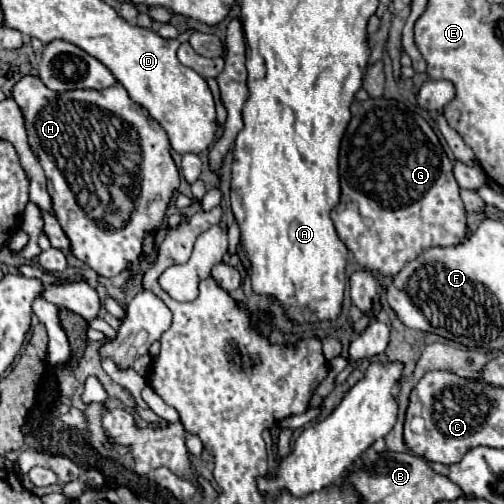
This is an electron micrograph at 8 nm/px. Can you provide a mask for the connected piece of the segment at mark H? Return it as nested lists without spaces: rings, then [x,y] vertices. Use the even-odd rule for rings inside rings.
[[[23,76],[15,88],[13,88],[13,100],[17,102],[17,106],[21,108],[23,112],[23,118],[25,118],[25,128],[27,128],[27,134],[29,134],[29,146],[33,150],[33,154],[37,156],[39,164],[43,166],[45,170],[45,176],[47,176],[47,190],[51,192],[51,198],[53,198],[53,208],[55,208],[55,216],[63,228],[63,232],[67,234],[67,238],[71,240],[71,252],[85,264],[89,264],[99,276],[105,276],[105,278],[113,278],[117,274],[121,274],[123,270],[127,270],[141,254],[141,246],[143,246],[143,236],[145,232],[149,232],[151,228],[159,230],[161,226],[161,220],[165,216],[165,210],[167,210],[167,204],[173,196],[173,192],[177,190],[179,186],[179,172],[177,172],[177,166],[171,158],[171,146],[169,146],[169,140],[167,140],[167,134],[165,130],[159,126],[159,122],[155,122],[149,112],[135,104],[127,90],[121,86],[121,84],[115,84],[107,90],[69,90],[69,92],[53,92],[49,90],[39,78],[35,76]]]

